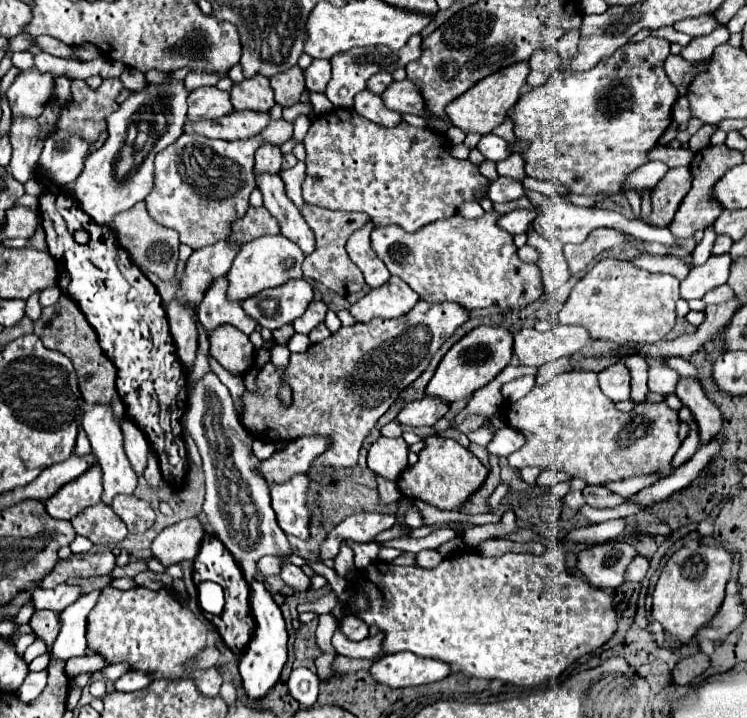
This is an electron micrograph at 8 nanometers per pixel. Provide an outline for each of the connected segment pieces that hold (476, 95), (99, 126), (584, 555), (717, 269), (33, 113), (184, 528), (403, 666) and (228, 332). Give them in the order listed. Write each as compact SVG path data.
M524 60L524 62L516 62L512 66L506 66L506 70L498 70L496 74L490 74L488 78L482 78L480 82L476 82L476 86L472 86L472 90L464 92L456 102L452 102L448 106L446 114L450 116L450 122L454 126L462 128L464 132L490 134L496 126L500 126L504 122L510 108L518 102L522 88L526 86L528 74L530 74L530 64Z
M106 78L102 80L102 86L92 90L86 80L72 80L72 96L68 100L66 106L62 106L60 110L60 116L58 116L58 122L56 122L56 130L64 130L68 134L80 134L80 138L84 138L84 142L88 146L94 146L100 138L102 132L106 132L106 116L116 112L120 108L120 104L116 102L118 94L122 92L122 82L118 78Z
M620 540L592 544L578 554L578 568L596 588L618 588L624 582L628 564L636 558L636 550Z
M712 254L706 264L692 268L684 282L680 282L680 296L684 300L702 298L708 290L724 284L728 280L728 268L730 268L730 254Z
M36 68L24 70L6 92L12 110L12 120L20 116L38 118L52 98L52 86L52 74L42 74Z
M188 518L164 528L152 542L152 554L164 566L172 566L182 560L192 560L198 556L204 538L204 524L198 518Z
M402 652L380 656L378 660L374 660L368 672L378 684L390 688L404 688L442 680L450 674L450 666L432 658L420 658L416 654Z
M218 326L208 332L210 354L230 372L242 374L254 364L254 344L234 326Z

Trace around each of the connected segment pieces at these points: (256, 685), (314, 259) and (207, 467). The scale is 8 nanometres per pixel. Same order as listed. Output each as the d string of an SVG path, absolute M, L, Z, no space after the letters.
M252 580L250 584L250 598L252 598L252 616L256 618L256 634L252 636L252 642L248 644L248 650L240 658L240 676L242 676L242 688L250 700L262 700L280 680L280 672L288 660L288 632L282 618L280 608L272 600L270 592L264 588L262 582Z
M308 204L300 212L302 212L302 216L306 218L308 226L312 228L312 232L316 236L316 248L308 258L304 258L304 264L302 264L304 278L316 280L316 282L324 284L328 290L332 290L340 296L348 296L348 294L356 294L356 292L364 290L366 288L364 274L348 258L346 240L350 238L350 234L354 230L360 230L364 224L370 222L368 216L366 214L354 214L354 212L350 212L350 214L348 212L332 212L332 210L316 208L316 206L308 206Z
M206 372L200 380L192 382L188 394L190 408L184 418L184 428L196 442L204 462L206 498L202 512L206 516L206 526L210 526L210 534L214 534L226 546L226 550L238 564L244 560L258 562L262 556L268 554L280 558L280 578L286 584L294 586L296 592L306 592L310 578L300 567L286 560L292 556L292 548L286 534L280 530L280 526L276 526L276 516L272 514L268 498L268 484L256 474L256 466L260 464L260 460L252 452L254 438L238 420L230 390L214 372Z

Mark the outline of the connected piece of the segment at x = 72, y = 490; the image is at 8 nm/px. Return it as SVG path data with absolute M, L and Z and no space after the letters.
M92 464L76 480L64 484L52 498L46 500L46 512L52 518L70 520L86 506L100 502L102 496L102 470L100 464Z

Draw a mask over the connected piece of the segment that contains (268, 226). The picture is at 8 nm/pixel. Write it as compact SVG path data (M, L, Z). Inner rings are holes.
M250 206L246 216L234 222L234 230L232 230L230 238L236 238L236 242L244 244L258 236L278 234L278 232L280 232L280 228L278 228L276 218L272 218L264 206L260 206L260 208Z

